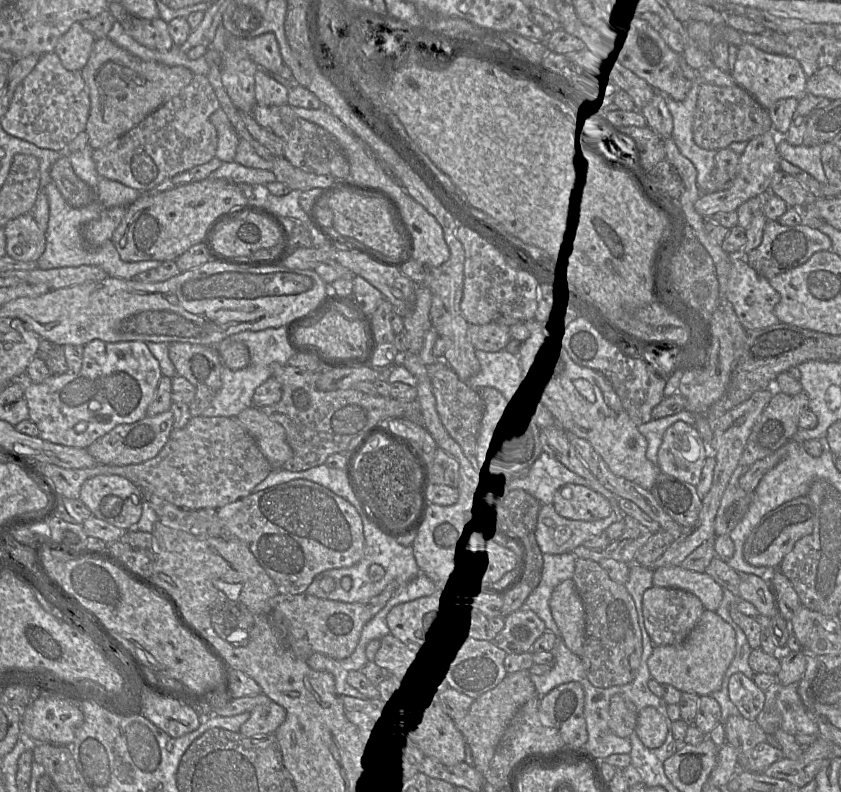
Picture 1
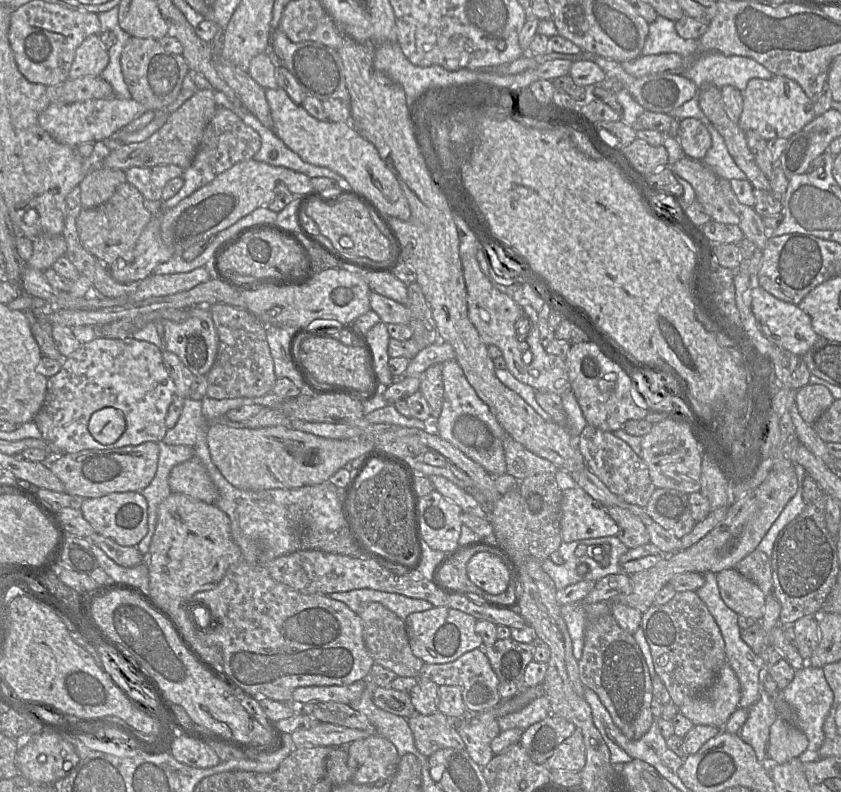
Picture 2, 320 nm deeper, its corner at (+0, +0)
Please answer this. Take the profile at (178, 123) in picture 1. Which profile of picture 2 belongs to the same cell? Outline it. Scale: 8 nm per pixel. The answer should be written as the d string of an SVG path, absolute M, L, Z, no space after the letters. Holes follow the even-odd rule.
M158 165L153 167L132 167L125 171L127 181L135 186L146 200L160 201L165 185L173 178L181 177L184 169L177 165Z

